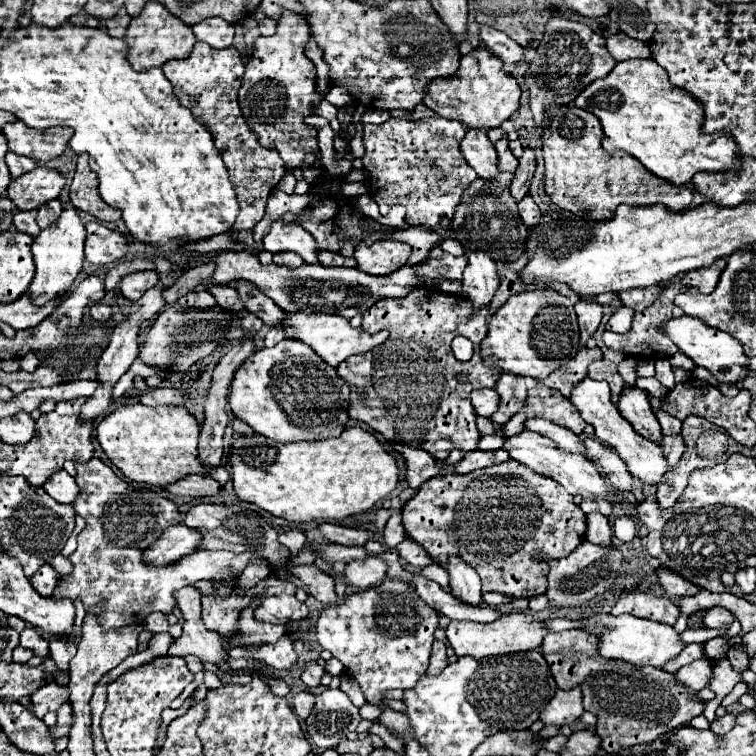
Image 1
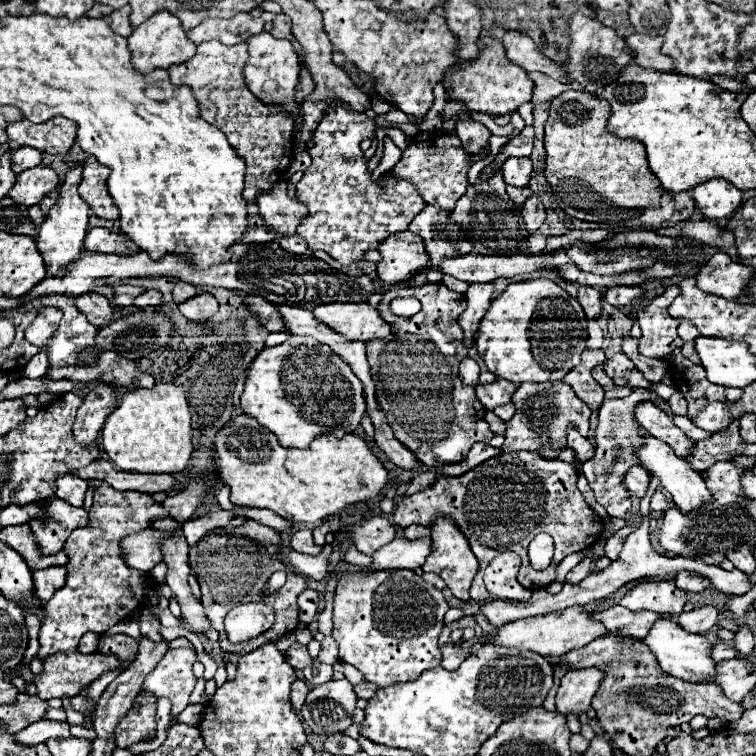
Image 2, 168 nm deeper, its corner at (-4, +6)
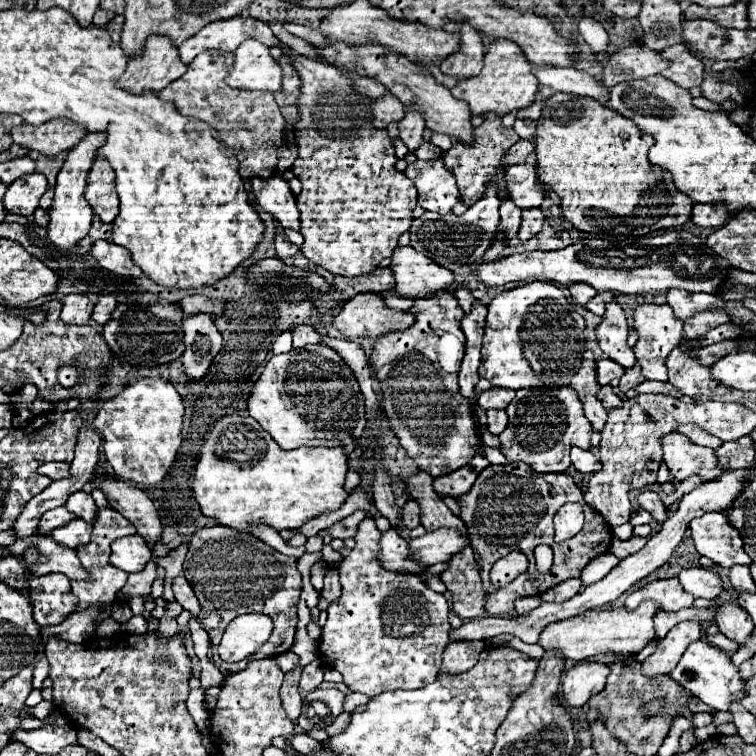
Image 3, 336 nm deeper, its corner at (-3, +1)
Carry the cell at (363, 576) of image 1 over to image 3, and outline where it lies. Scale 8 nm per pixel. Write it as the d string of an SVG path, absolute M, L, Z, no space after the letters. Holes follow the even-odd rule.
M440 531L440 533L424 533L408 543L410 559L420 565L436 565L448 561L454 553L458 553L468 539L458 531Z

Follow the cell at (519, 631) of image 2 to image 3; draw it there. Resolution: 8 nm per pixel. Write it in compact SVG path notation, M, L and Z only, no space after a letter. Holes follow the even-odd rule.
M644 601L638 605L634 611L626 611L624 607L620 609L590 609L588 613L576 615L572 619L564 621L554 621L544 627L540 633L537 644L544 651L558 651L562 653L564 659L570 661L584 661L594 655L602 653L640 653L642 647L648 641L654 641L654 623L652 615L658 611L658 605L652 601Z

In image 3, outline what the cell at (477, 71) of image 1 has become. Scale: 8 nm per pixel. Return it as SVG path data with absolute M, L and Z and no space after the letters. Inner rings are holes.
M496 39L488 45L488 51L484 55L484 67L480 75L466 77L458 81L450 91L456 99L462 99L470 105L472 115L484 115L484 113L496 113L498 117L504 117L506 113L514 109L524 109L532 105L534 95L538 89L538 79L530 69L530 63L526 61L524 53L516 43L506 39Z

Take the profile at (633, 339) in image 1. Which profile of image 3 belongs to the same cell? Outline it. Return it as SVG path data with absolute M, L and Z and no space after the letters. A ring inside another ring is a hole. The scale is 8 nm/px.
M648 303L638 305L634 311L633 328L638 333L638 340L634 345L634 353L636 353L636 361L642 367L642 375L646 379L660 379L666 381L666 357L670 355L670 351L674 347L678 347L682 343L682 331L684 331L684 323L672 317L672 309L668 304L655 305ZM642 309L642 311L638 311ZM652 315L652 317L650 317Z

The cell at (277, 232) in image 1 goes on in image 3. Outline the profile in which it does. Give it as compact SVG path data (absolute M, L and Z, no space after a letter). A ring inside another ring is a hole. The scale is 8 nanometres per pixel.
M274 175L270 181L254 179L254 193L258 207L270 213L282 227L296 231L300 229L300 211L296 207L296 197L284 177Z

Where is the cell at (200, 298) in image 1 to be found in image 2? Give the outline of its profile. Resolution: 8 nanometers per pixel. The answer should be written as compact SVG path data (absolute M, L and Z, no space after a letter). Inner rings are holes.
M203 292L201 296L195 296L183 304L179 304L179 312L189 320L189 322L195 322L195 324L203 324L207 322L215 312L217 312L219 304L215 300L215 296Z

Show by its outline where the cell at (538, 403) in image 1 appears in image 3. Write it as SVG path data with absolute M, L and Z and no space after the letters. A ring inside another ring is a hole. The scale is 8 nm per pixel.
M534 387L516 391L514 401L508 405L508 427L500 433L500 451L508 461L524 461L538 473L562 473L570 467L570 449L574 445L590 449L592 425L584 417L584 407L572 387Z

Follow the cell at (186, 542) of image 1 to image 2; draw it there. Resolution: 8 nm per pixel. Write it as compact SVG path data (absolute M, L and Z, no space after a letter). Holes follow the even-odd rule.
M147 528L139 534L125 536L121 540L121 556L127 566L141 570L141 572L151 572L155 564L161 562L161 538L165 534L157 532L153 528Z

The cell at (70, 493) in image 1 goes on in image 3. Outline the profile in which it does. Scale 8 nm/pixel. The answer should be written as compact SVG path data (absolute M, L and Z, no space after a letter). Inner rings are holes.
M78 491L78 493L72 493L64 505L70 513L74 513L76 517L92 523L94 521L94 513L96 513L96 503L92 499L90 493L84 493L84 491Z

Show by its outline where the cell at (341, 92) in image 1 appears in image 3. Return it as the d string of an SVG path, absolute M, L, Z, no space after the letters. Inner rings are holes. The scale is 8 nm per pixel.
M286 22L283 27L291 34L300 37L311 43L312 45L323 48L327 45L327 38L324 37L319 30L312 29L308 26L298 25L291 22Z

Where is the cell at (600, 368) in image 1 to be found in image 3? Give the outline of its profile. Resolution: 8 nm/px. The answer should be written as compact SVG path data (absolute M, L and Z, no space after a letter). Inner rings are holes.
M610 385L600 387L600 391L598 391L598 399L602 401L602 405L604 405L606 409L622 405L622 399L620 399L620 397L618 397L618 395L612 391L612 387L610 387Z

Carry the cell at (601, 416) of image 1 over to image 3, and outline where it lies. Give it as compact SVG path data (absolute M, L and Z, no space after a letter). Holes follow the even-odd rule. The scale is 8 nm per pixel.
M704 513L702 517L692 519L688 527L700 555L710 557L726 569L734 565L750 565L752 559L744 551L742 537L724 513Z

